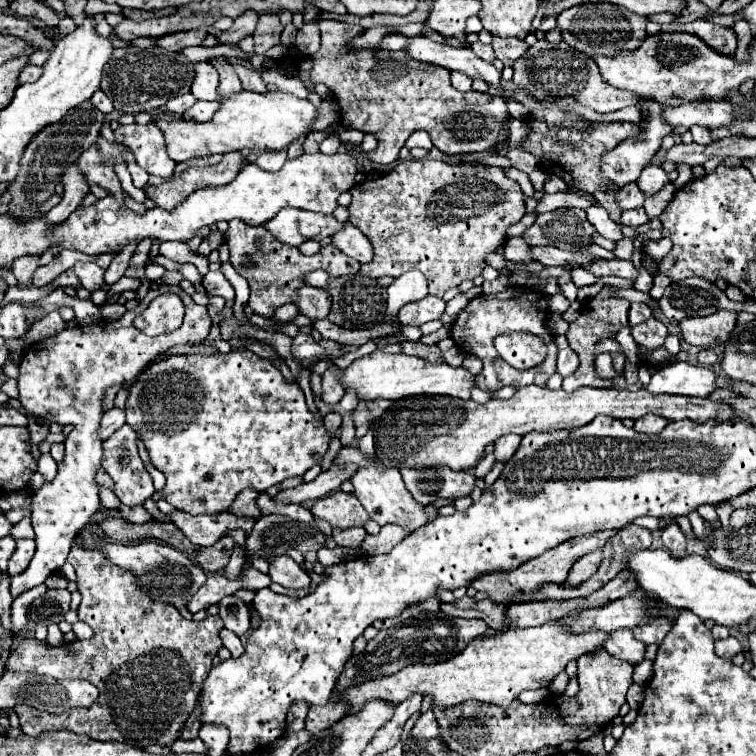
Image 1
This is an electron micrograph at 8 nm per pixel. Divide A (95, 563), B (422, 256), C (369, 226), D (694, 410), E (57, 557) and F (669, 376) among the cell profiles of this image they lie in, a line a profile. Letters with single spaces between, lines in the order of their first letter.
A
B C
D
E
F

